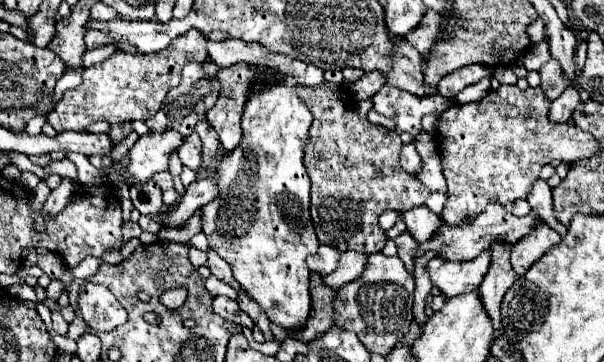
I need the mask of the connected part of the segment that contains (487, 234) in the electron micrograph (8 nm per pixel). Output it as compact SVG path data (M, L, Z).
M489 203L485 207L485 211L481 211L473 221L461 223L461 225L447 225L445 221L439 225L439 229L433 233L433 237L425 243L419 243L417 251L415 251L415 259L423 257L427 251L433 251L437 257L441 259L449 259L453 263L463 263L463 261L471 261L477 255L481 255L483 251L491 249L493 243L517 243L523 237L527 237L529 233L535 231L539 223L539 215L535 209L531 209L529 215L525 217L515 217L513 213L505 211L505 207L501 203Z

